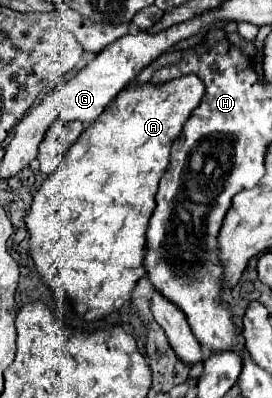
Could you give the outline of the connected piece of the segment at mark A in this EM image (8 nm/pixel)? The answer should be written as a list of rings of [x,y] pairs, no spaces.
[[[195,75],[177,77],[177,79],[173,79],[169,83],[163,83],[163,85],[157,85],[157,87],[151,85],[151,83],[145,83],[145,85],[139,85],[139,87],[137,85],[127,87],[125,91],[119,93],[117,101],[111,103],[105,109],[105,113],[91,127],[87,127],[83,131],[81,139],[77,139],[77,143],[73,143],[73,147],[67,151],[67,163],[65,163],[65,167],[61,167],[53,175],[45,177],[45,181],[41,183],[41,189],[33,195],[33,205],[31,205],[29,213],[25,215],[25,227],[27,227],[27,233],[29,233],[29,253],[31,253],[31,259],[35,263],[35,271],[41,277],[43,285],[51,289],[53,302],[57,308],[70,304],[73,307],[73,311],[77,313],[77,317],[81,317],[85,321],[95,321],[95,319],[101,319],[101,317],[107,317],[107,315],[115,313],[125,301],[131,299],[137,281],[141,277],[145,277],[145,265],[143,265],[145,245],[147,245],[145,231],[147,231],[149,219],[151,219],[151,213],[155,209],[155,193],[157,193],[159,179],[165,173],[165,167],[169,165],[169,151],[171,151],[173,141],[177,139],[177,135],[183,129],[185,117],[189,117],[191,111],[197,107],[197,103],[203,97],[203,91],[205,91],[205,85]]]

